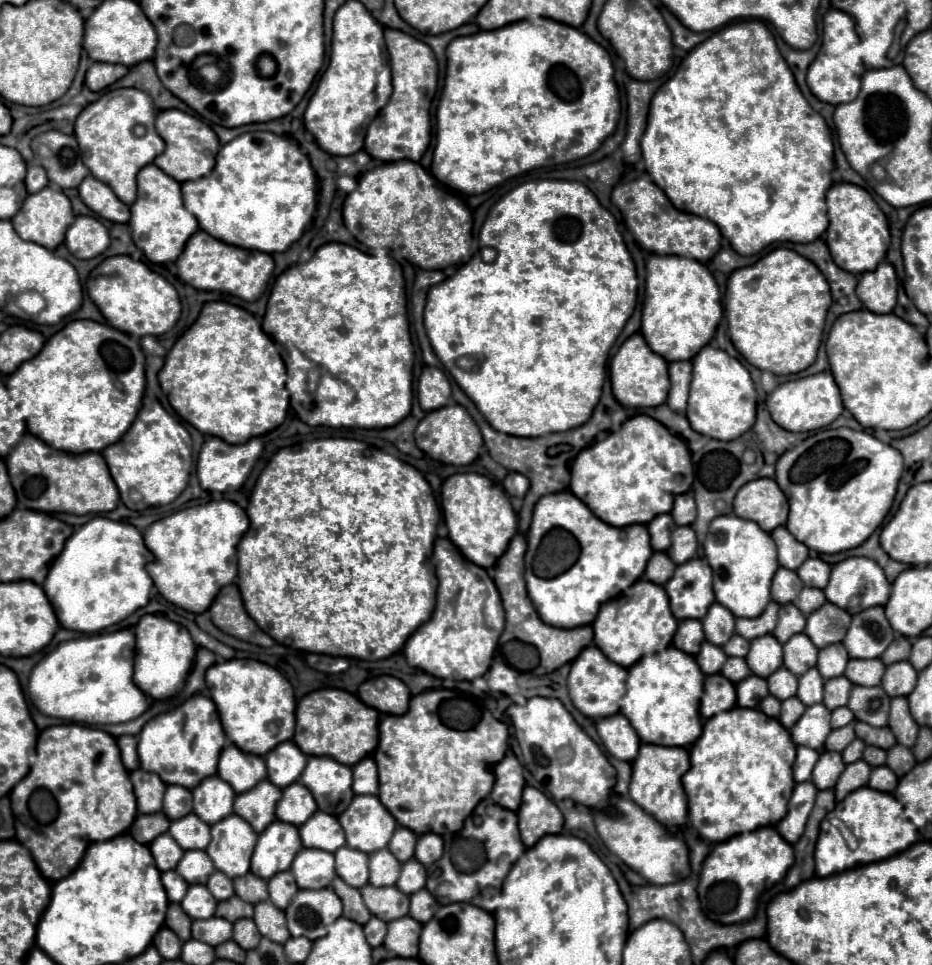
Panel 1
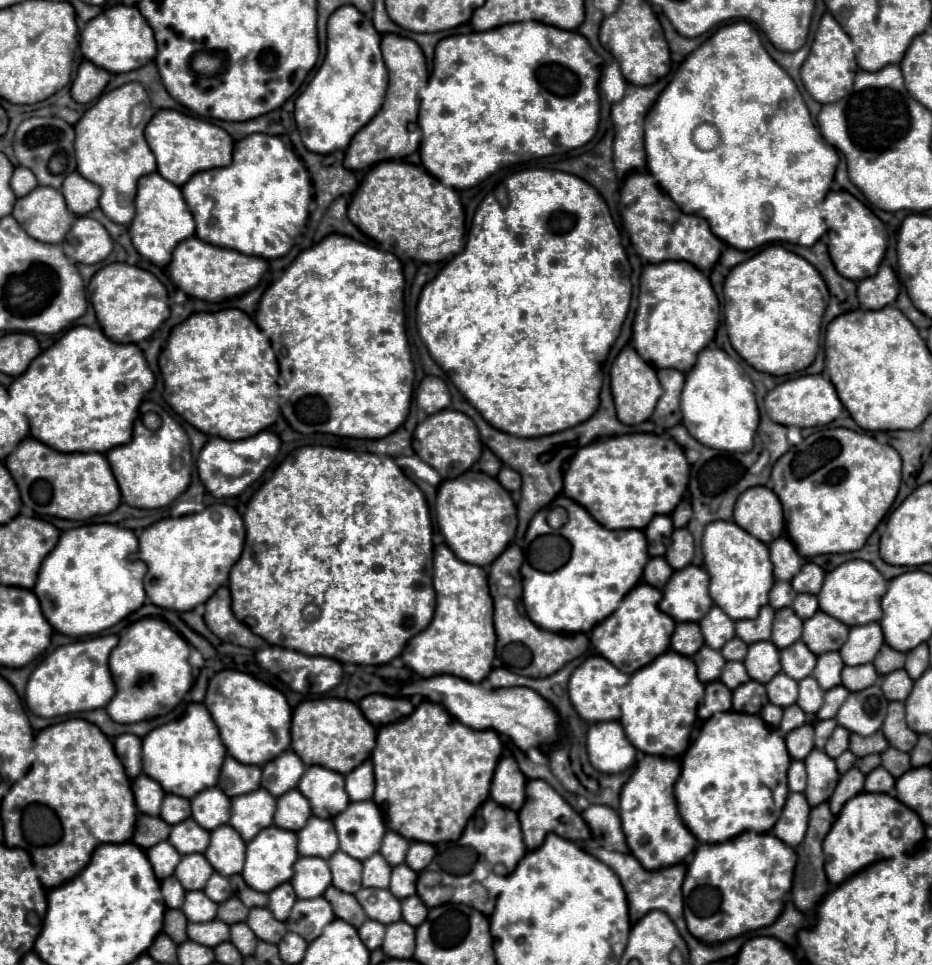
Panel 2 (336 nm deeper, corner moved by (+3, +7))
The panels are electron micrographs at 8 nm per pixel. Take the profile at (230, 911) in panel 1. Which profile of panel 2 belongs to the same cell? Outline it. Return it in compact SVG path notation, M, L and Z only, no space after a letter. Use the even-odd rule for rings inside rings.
M231 897L225 903L221 903L219 905L219 911L217 911L217 919L221 919L227 925L245 921L247 915L249 915L249 909L237 897Z

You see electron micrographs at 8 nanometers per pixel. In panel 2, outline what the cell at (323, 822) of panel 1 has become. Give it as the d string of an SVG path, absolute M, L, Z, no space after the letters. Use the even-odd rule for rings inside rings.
M315 815L297 833L297 839L299 839L299 855L305 857L329 859L339 849L339 839L331 819L319 819Z

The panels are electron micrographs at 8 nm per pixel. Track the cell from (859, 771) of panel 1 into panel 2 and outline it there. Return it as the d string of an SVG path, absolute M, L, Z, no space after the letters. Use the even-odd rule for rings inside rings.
M855 767L849 769L845 775L841 775L833 797L829 799L829 807L831 807L833 815L837 815L841 811L841 807L851 797L855 797L855 795L859 795L863 791L863 781L865 781L865 775L859 769L855 769Z

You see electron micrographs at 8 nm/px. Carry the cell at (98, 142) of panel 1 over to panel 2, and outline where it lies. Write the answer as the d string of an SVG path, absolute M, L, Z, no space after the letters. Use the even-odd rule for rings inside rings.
M127 83L117 87L105 95L101 95L79 119L75 125L75 157L77 157L77 171L87 181L101 187L99 207L101 211L119 225L129 225L135 217L135 193L139 177L147 173L155 173L155 155L151 153L143 129L151 119L153 109L149 105L147 91L141 83ZM135 105L145 105L145 119L141 125L133 127L129 117Z

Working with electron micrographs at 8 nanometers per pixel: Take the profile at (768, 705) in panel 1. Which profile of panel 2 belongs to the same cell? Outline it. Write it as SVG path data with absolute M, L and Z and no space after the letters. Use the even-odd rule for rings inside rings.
M767 703L767 705L761 709L759 715L765 719L765 723L769 723L773 729L777 729L779 723L781 723L781 717L783 717L783 709L777 707L777 705Z

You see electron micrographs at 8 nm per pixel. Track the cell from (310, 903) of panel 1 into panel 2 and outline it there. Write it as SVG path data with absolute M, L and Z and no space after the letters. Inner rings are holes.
M325 897L295 901L287 919L287 929L299 933L307 943L317 939L327 923L335 919L333 909Z

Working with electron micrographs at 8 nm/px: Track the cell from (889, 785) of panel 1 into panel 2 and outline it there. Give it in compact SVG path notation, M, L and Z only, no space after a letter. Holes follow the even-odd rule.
M877 767L873 769L865 779L865 791L869 793L893 793L895 789L895 777L887 773L887 769Z

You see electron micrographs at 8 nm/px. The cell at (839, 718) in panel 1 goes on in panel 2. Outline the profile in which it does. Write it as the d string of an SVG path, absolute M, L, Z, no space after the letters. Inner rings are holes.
M827 719L827 721L817 721L815 723L815 747L823 749L823 745L827 743L827 737L833 733L833 729L837 727L835 719Z

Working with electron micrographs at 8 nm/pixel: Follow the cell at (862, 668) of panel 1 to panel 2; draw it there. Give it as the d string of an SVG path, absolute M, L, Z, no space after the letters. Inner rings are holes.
M857 665L857 667L843 667L841 679L849 691L859 691L875 685L879 681L879 675L873 665Z

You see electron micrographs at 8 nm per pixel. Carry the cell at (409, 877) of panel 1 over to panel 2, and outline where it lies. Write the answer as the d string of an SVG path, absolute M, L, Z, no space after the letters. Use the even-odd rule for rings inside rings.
M405 863L397 865L391 871L391 887L389 887L389 891L399 899L411 897L411 893L415 893L415 881L417 881L417 873L413 869L409 869Z

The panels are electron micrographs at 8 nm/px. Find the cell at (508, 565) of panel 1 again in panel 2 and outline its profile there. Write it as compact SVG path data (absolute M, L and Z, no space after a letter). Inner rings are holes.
M511 543L493 563L489 571L489 589L495 605L495 633L499 647L505 647L509 643L523 643L531 649L531 663L525 669L519 669L525 677L549 677L557 673L565 663L573 661L575 657L583 655L589 647L589 637L585 633L551 633L541 631L525 613L521 603L521 573L519 569L524 562L524 554L515 543Z

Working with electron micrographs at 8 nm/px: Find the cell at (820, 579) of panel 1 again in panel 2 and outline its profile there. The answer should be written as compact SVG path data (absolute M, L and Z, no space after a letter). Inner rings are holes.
M807 563L803 565L803 569L793 577L791 585L797 593L811 593L811 595L817 595L821 591L821 585L823 585L823 579L825 579L825 571L815 565L815 563Z

